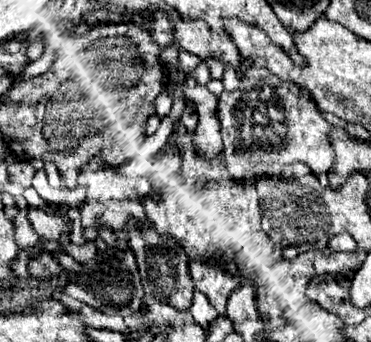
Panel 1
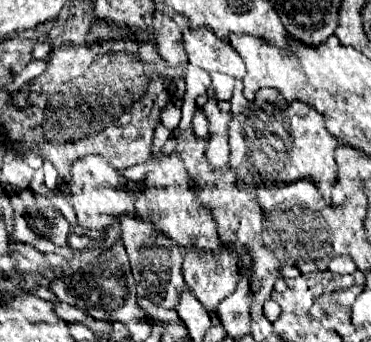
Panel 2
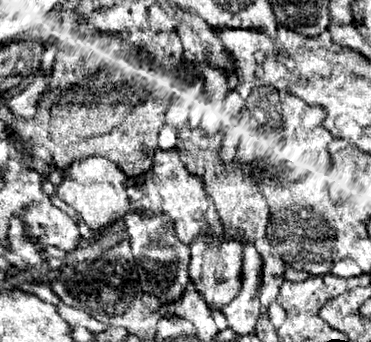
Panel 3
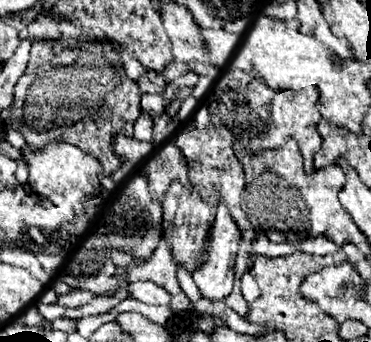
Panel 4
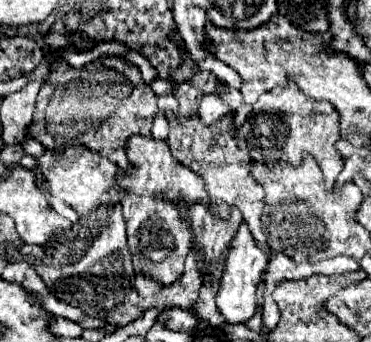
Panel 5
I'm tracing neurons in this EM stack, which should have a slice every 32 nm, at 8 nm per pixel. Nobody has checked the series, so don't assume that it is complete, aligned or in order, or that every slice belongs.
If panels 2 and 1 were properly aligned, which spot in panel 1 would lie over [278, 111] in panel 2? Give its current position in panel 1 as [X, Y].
[270, 92]

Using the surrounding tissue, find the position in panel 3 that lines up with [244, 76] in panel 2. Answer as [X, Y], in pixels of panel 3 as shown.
[238, 72]

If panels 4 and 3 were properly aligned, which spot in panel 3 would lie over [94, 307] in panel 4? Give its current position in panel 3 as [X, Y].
[125, 341]

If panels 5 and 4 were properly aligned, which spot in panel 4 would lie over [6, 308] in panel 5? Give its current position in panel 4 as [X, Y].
[2, 289]

